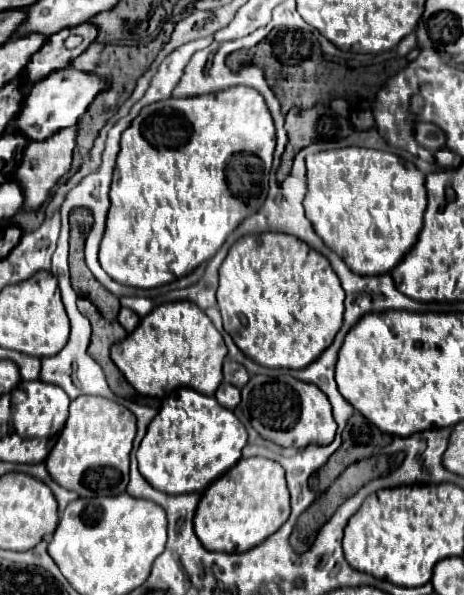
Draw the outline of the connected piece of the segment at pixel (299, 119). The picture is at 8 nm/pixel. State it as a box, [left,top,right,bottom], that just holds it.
[282,108,320,174]

